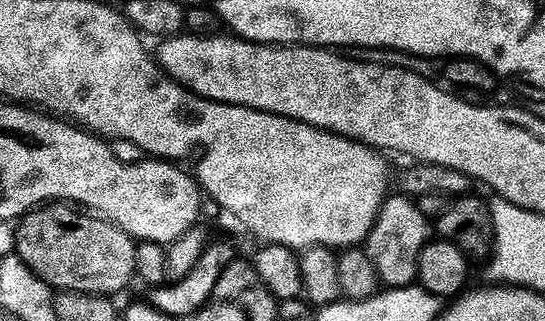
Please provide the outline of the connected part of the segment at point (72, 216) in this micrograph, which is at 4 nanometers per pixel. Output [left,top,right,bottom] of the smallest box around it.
[16,204,136,296]

